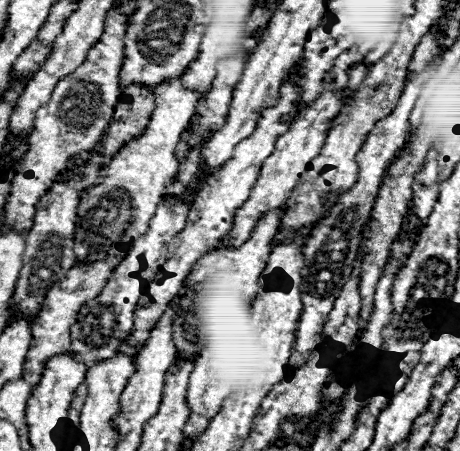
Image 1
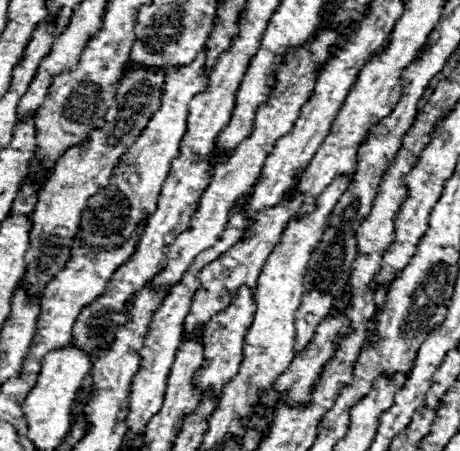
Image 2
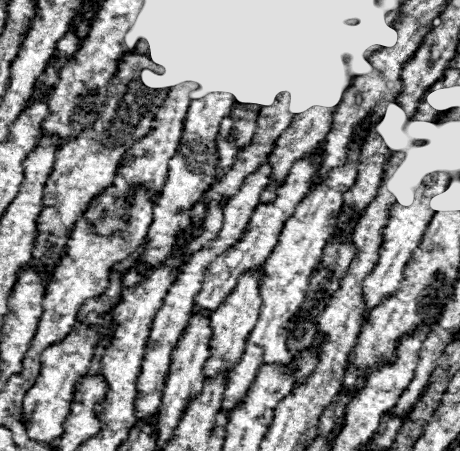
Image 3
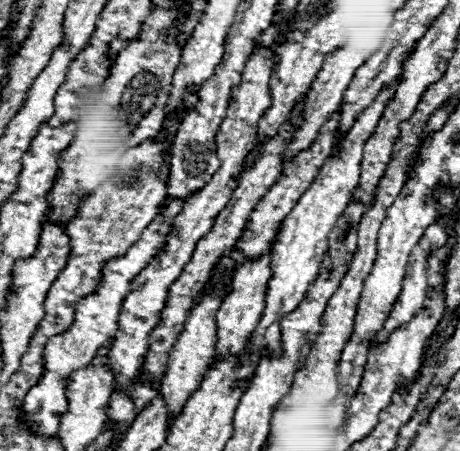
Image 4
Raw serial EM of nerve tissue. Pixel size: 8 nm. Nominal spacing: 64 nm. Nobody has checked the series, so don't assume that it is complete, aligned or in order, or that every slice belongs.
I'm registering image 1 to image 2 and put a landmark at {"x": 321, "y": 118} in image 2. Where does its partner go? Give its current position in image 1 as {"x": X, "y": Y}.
{"x": 321, "y": 118}

